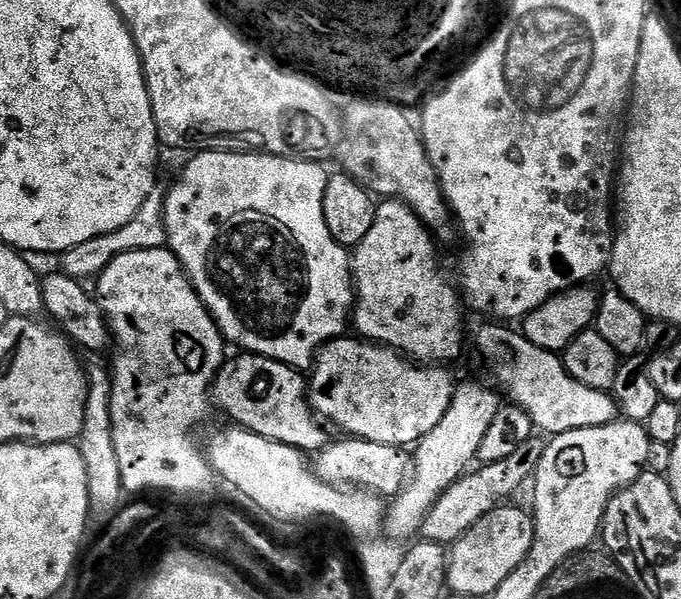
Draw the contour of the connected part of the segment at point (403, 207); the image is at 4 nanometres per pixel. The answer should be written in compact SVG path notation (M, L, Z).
M384 198L376 205L374 226L370 226L366 238L356 245L351 253L352 279L356 289L354 305L354 332L368 342L387 346L416 362L427 362L432 366L444 366L447 360L456 360L464 344L460 335L464 324L460 321L462 296L457 285L444 277L440 260L436 257L436 244L428 227L412 213L403 200Z

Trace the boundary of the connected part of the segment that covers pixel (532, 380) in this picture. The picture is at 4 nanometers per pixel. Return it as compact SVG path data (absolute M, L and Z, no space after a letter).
M503 323L488 324L480 332L480 352L488 360L496 360L496 376L508 391L507 399L531 418L533 425L547 434L586 430L594 426L613 424L618 419L616 397L611 392L582 386L564 365L563 359L542 346L534 346L515 327Z

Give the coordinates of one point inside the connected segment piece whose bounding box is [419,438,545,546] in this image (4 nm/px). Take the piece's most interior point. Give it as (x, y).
(475, 494)

